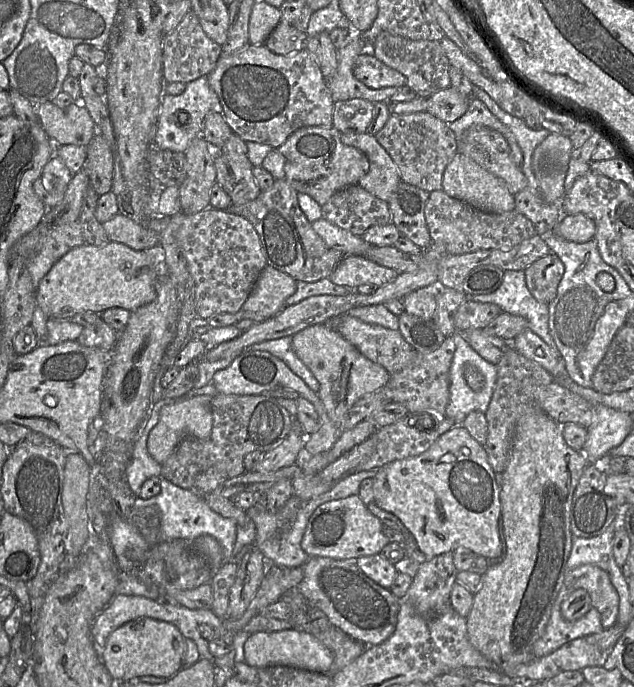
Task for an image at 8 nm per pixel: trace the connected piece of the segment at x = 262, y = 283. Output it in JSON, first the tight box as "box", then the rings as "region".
{"box":[242,264,296,319],"region":[[[267,264],[260,272],[242,308],[261,314],[267,319],[271,318],[286,306],[286,300],[295,293],[296,288],[296,280]]]}

